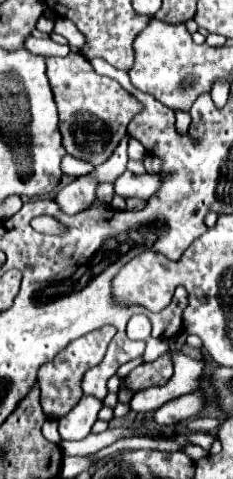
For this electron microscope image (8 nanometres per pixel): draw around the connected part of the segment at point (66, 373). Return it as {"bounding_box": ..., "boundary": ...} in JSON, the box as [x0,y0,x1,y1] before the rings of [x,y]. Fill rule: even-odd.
{"bounding_box":[38,325,116,417],"boundary":[[[106,325],[102,329],[94,329],[78,339],[74,339],[72,343],[68,343],[66,349],[62,349],[62,353],[58,353],[58,357],[54,357],[54,361],[48,361],[46,365],[42,365],[42,369],[38,369],[38,383],[42,389],[40,403],[48,417],[62,417],[80,401],[80,397],[82,397],[80,385],[82,385],[84,373],[102,361],[114,335],[116,335],[116,331],[110,325]]]}

